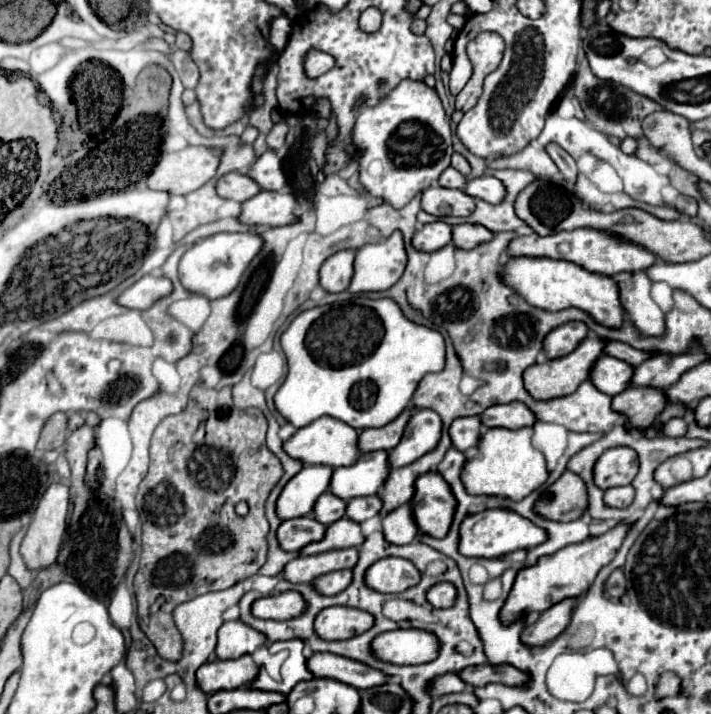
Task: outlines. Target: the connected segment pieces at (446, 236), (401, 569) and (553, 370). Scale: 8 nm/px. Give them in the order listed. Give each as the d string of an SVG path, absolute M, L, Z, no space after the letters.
M435 221L435 223L427 223L423 229L419 229L413 237L413 247L419 251L437 251L441 247L445 247L447 243L451 243L453 235L451 235L451 225L443 223L443 221Z
M385 557L365 573L365 583L379 593L403 593L421 581L419 569L403 557Z
M603 337L583 339L583 341L579 343L579 347L577 347L573 353L569 353L569 355L565 355L565 357L559 357L559 359L551 359L551 363L537 363L537 365L529 367L529 369L523 373L527 391L529 391L535 399L553 399L553 397L561 397L561 395L573 393L583 381L589 379L595 361L603 355L603 345L605 345L605 343L607 343L607 341L605 341Z

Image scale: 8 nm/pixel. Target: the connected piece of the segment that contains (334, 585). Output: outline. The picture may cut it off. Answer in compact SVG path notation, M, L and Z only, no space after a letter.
M351 569L333 571L333 573L327 573L327 575L323 575L323 577L313 581L315 589L319 593L323 593L323 595L337 595L343 589L347 589L349 583L351 583Z

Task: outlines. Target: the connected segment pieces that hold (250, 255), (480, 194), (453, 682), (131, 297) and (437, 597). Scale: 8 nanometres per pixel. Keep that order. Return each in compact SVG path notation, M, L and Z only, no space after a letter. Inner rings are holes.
M255 231L247 233L217 233L207 239L197 241L181 259L179 263L179 279L185 289L205 295L209 299L219 299L229 295L237 285L249 263L261 251L263 239Z
M483 175L483 177L477 177L477 179L469 181L467 187L465 187L465 193L495 205L495 203L503 201L507 191L505 191L505 185L499 179L491 177L491 175Z
M443 675L439 679L433 681L431 685L431 693L433 695L445 695L445 693L457 693L457 691L463 691L467 687L465 681L461 681L459 675Z
M145 275L143 279L139 279L135 285L131 285L119 295L119 303L129 309L143 311L149 309L159 299L171 295L171 291L173 291L173 283L167 277Z
M439 583L439 585L433 585L427 593L427 601L437 607L437 609L445 609L445 607L451 607L455 601L457 601L457 589L455 585L451 583Z

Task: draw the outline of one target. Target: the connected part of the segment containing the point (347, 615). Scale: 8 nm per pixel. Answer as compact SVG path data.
M327 607L315 619L315 631L321 639L339 641L365 633L373 625L371 613L355 607Z

